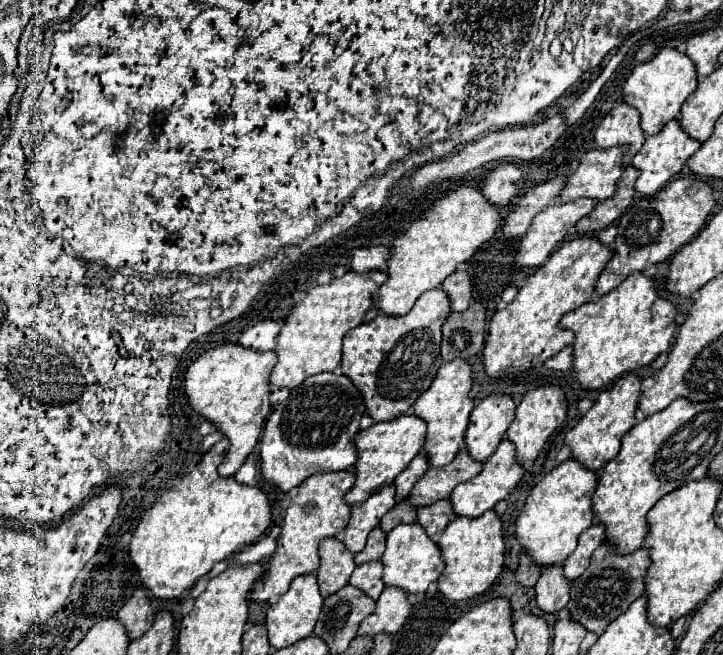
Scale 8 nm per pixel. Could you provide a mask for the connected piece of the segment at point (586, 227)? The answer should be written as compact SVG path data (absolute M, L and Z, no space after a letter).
M628 166L618 180L618 190L614 192L614 196L598 202L596 208L586 218L578 220L576 224L578 234L594 234L616 222L632 202L636 178L638 178L638 170L634 170L634 166Z

